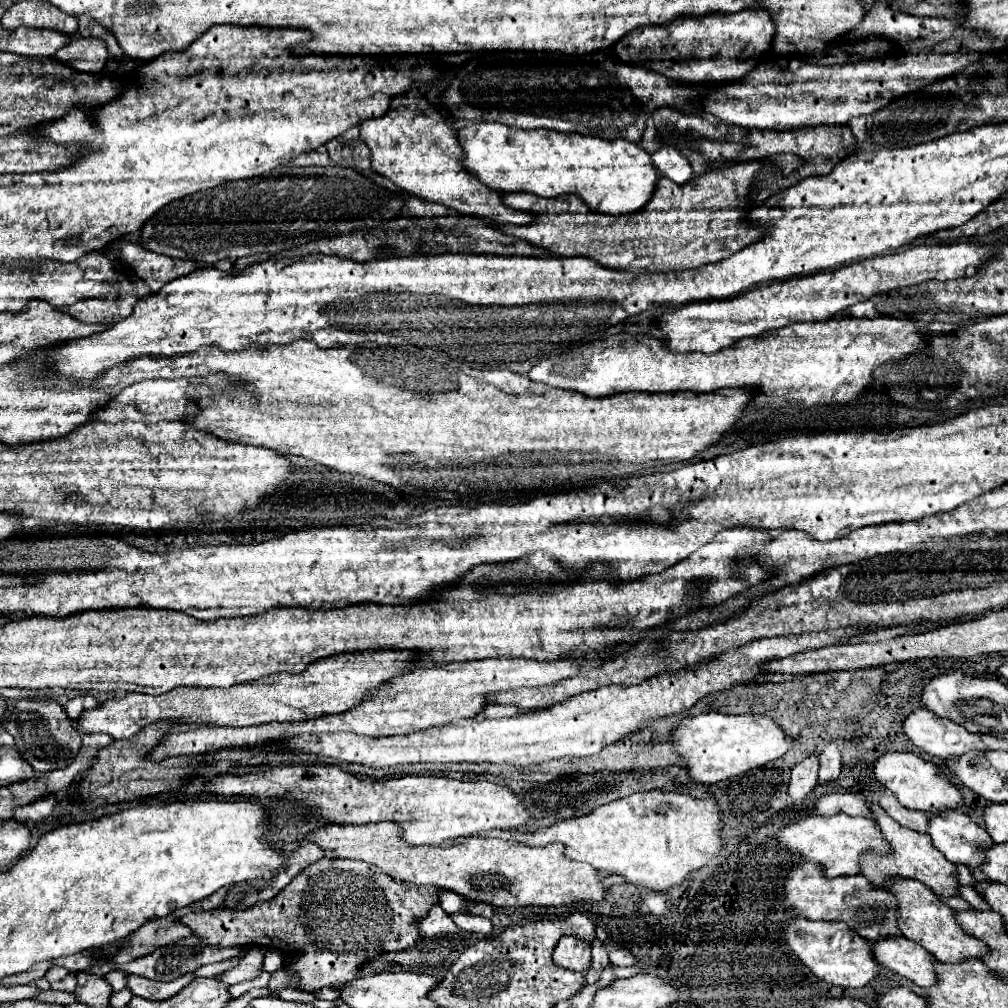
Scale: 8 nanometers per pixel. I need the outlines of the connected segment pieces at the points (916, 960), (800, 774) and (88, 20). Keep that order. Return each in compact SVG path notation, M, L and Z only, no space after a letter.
M888 938L872 942L872 952L876 960L900 976L906 976L922 988L936 984L936 958L924 950L920 944L906 938Z
M818 754L808 756L800 764L792 768L792 778L788 786L788 798L794 808L800 808L804 804L804 798L814 790L816 786L816 768L818 768Z
M86 14L76 15L78 21L78 33L81 37L98 37L106 29Z

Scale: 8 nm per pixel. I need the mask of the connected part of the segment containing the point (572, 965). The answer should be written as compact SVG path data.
M562 936L554 948L554 962L566 970L586 972L592 962L590 944L584 944L574 936Z

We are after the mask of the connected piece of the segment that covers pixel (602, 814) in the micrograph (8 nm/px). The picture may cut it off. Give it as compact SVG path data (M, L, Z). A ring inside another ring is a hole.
M664 790L636 792L598 806L588 816L540 828L526 844L546 846L550 842L560 842L566 846L564 852L570 860L588 862L600 872L620 874L630 884L660 892L682 884L690 872L706 866L720 854L720 834L724 828L720 816L722 810L716 800L700 800Z

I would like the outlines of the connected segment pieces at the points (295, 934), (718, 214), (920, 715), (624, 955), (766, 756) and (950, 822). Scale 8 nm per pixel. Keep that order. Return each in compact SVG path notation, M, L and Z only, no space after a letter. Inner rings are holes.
M322 858L322 860L314 862L312 866L304 868L304 872L300 872L298 876L294 876L292 882L290 882L286 888L282 888L282 892L280 892L276 898L272 898L272 900L268 900L268 902L254 904L254 906L248 908L248 910L224 910L224 908L220 908L220 910L210 910L210 912L188 912L186 916L180 918L180 922L182 922L184 926L188 926L198 938L202 938L204 944L208 944L208 946L216 946L216 948L228 948L228 946L264 946L264 948L270 948L270 950L280 950L280 952L284 952L288 960L292 960L292 956L296 956L294 962L286 962L282 968L278 968L278 970L270 976L268 990L274 994L274 992L278 992L278 990L284 990L284 988L288 988L288 986L294 986L294 988L300 988L300 990L316 992L316 990L320 990L320 988L324 988L324 986L336 986L336 988L338 988L338 986L342 986L342 984L346 984L346 982L350 982L350 980L354 980L354 978L358 976L358 970L360 970L366 962L378 958L378 956L384 954L384 952L400 952L400 950L414 948L416 942L420 942L420 940L424 938L424 936L420 934L420 930L418 930L418 924L420 924L420 920L430 912L430 908L432 908L434 904L438 904L438 894L440 894L440 892L442 892L442 890L438 890L436 886L414 886L414 884L406 884L406 882L396 882L396 880L392 880L388 874L384 874L380 868L374 868L374 866L368 864L368 862L342 860L342 858ZM294 974L298 974L298 980L290 978L290 976L294 976Z
M748 162L748 164L738 164L726 170L712 170L712 172L706 172L704 176L690 180L684 186L668 178L660 178L660 188L656 188L656 196L652 196L652 204L648 204L648 208L644 208L644 212L638 212L636 216L596 216L594 212L588 212L588 208L584 208L584 202L578 196L560 196L554 200L538 198L526 210L536 216L532 224L526 224L526 226L494 224L494 226L506 236L526 240L532 246L544 248L550 256L556 256L556 258L584 256L612 270L626 270L632 274L640 274L640 272L672 272L672 270L698 268L702 264L720 262L722 258L736 254L738 250L756 242L764 234L758 228L748 228L748 224L744 224L744 218L748 214L746 210L748 192L752 188L756 172L762 166L764 166L762 162ZM728 202L736 206L728 208Z
M926 708L912 712L904 720L904 732L914 746L944 760L958 758L972 750L986 750L980 734L972 734L948 718L934 716Z
M623 948L610 952L609 962L616 966L628 967L636 964L638 959L628 949Z
M718 712L700 714L678 722L674 730L674 750L678 750L690 768L690 778L702 784L716 784L734 778L766 762L778 760L792 748L790 736L768 716L740 714L728 716Z
M956 810L944 816L932 816L928 834L950 862L964 864L970 872L984 864L984 848L994 844L982 826Z

